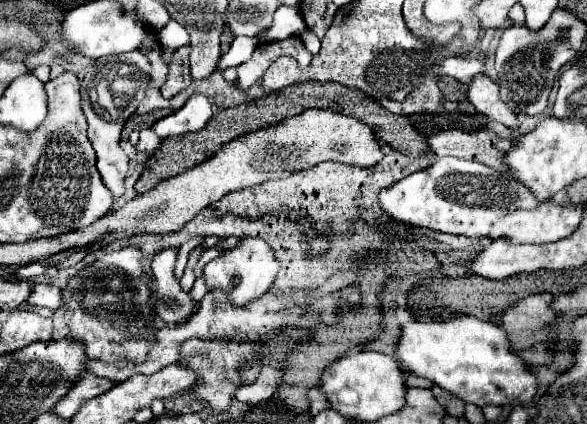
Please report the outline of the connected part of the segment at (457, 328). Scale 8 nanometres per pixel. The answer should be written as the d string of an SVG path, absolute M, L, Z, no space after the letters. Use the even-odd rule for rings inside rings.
M454 316L444 322L406 322L400 328L400 338L394 348L394 358L402 364L406 372L432 380L436 386L448 390L464 402L476 406L516 406L530 404L536 394L538 380L530 374L528 366L508 350L508 338L500 326L494 322L484 322L474 316Z

